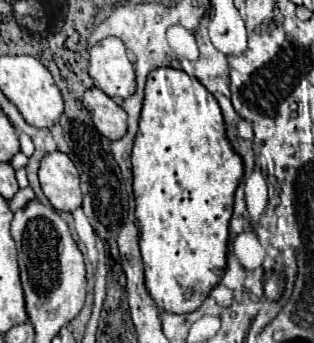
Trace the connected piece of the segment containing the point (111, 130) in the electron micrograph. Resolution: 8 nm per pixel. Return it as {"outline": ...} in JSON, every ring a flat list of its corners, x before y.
{"outline":[[91,87,85,91,83,97,85,109,91,113,91,119,99,133,103,133,107,139,115,141,121,139,127,133,127,113,123,107,119,107,109,95,105,95,101,89]]}

